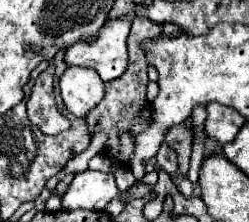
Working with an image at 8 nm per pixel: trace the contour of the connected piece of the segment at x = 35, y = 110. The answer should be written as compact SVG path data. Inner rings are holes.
M49 64L47 70L37 76L31 88L31 96L27 100L27 114L31 124L45 134L59 134L69 128L69 120L59 112L55 104L53 72L55 68Z

